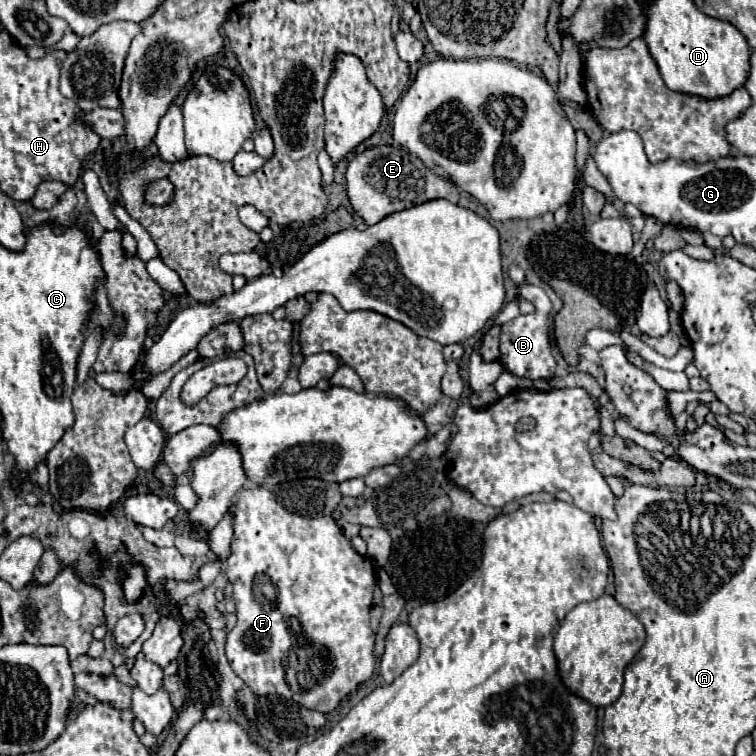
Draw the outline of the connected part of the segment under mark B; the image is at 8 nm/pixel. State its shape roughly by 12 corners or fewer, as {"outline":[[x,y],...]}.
{"outline":[[521,284],[535,310],[501,326],[499,362],[521,378],[553,378],[551,302]]}

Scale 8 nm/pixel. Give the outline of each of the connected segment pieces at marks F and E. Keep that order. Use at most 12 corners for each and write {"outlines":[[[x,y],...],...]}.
{"outlines":[[[239,490],[227,660],[331,712],[375,670],[373,562]],[[375,146],[349,164],[351,206],[367,224],[437,198],[451,180],[417,156]]]}

